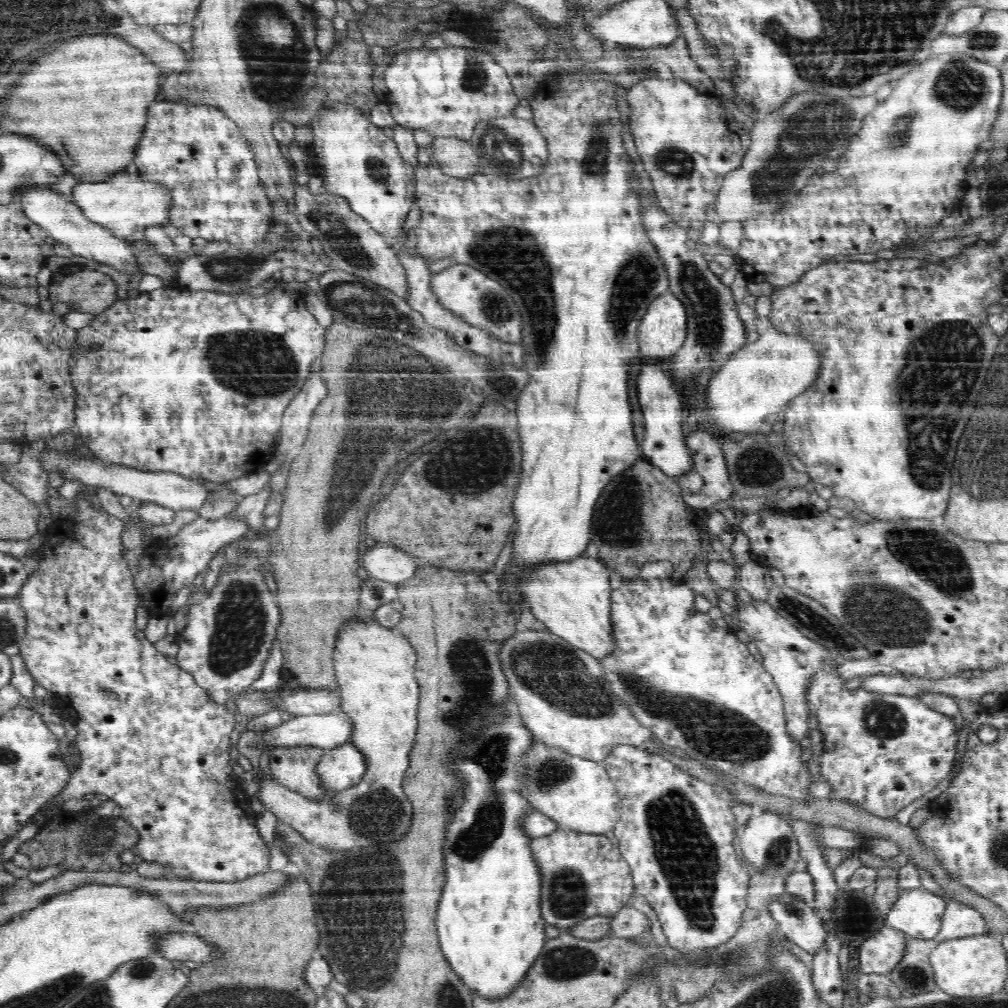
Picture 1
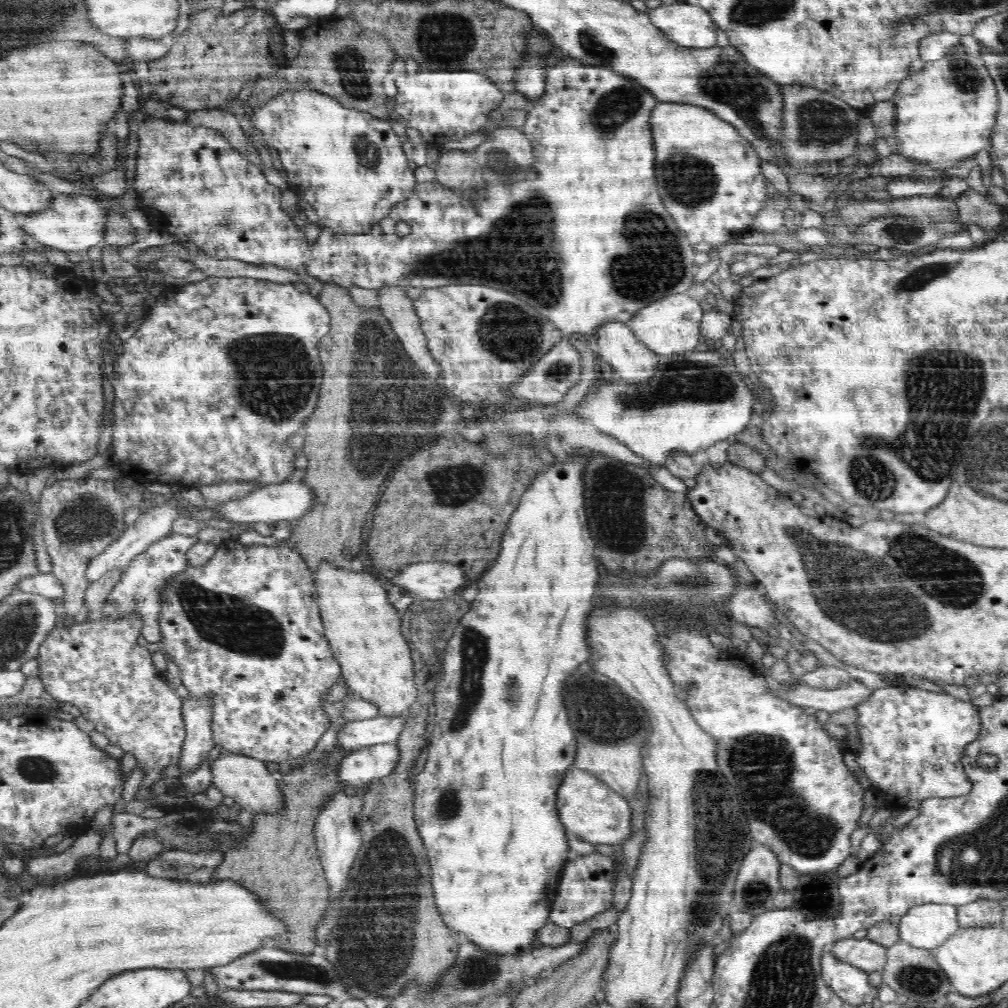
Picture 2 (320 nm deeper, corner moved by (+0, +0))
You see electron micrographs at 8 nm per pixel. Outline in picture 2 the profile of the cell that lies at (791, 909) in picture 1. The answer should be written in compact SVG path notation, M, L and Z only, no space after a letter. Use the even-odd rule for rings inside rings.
M830 948L824 950L822 954L821 973L824 982L846 1003L860 1007L863 1004L872 1006L876 997L878 997L878 989L872 986L868 981L868 973L865 970L858 969L843 960L838 960L830 951Z

